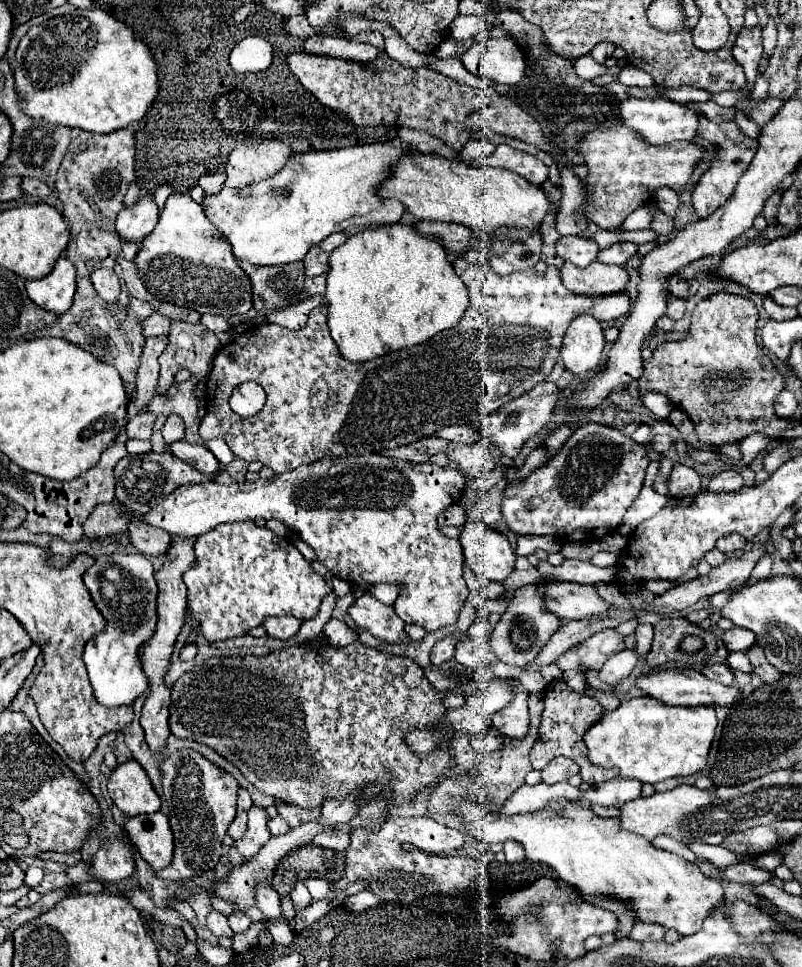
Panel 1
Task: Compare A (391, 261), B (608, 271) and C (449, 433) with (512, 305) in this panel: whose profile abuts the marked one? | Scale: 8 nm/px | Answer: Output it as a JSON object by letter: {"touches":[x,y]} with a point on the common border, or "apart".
{"A":{"touches":[406,347]},"B":{"touches":[584,294]},"C":{"touches":[450,425]}}

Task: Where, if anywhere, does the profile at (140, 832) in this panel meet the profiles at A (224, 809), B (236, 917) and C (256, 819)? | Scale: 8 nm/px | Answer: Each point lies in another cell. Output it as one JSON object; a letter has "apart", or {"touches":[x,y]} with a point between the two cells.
{"A":{"touches":[173,845]},"B":"apart","C":"apart"}

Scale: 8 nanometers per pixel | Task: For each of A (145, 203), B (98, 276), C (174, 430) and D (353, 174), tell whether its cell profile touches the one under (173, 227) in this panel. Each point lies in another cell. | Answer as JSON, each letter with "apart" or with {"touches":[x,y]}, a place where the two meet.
{"A":{"touches":[152,229]},"B":"apart","C":"apart","D":{"touches":[219,233]}}

